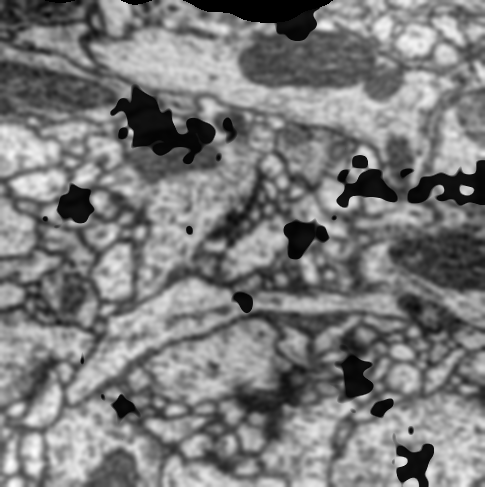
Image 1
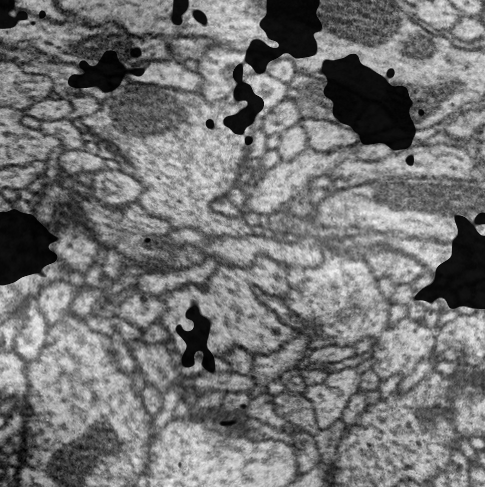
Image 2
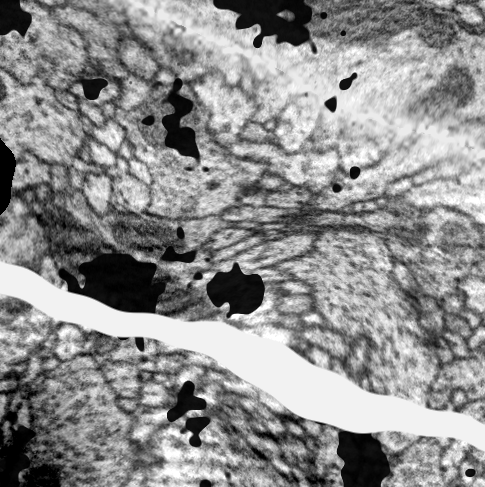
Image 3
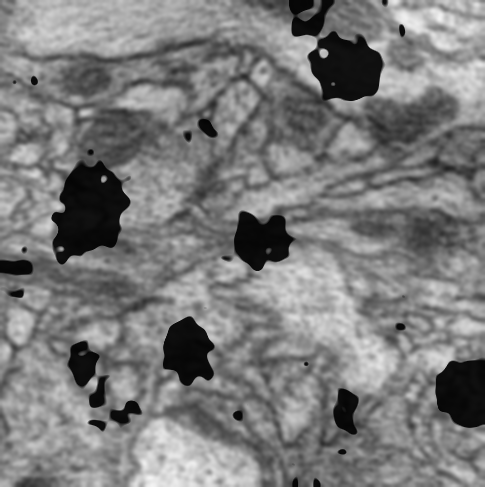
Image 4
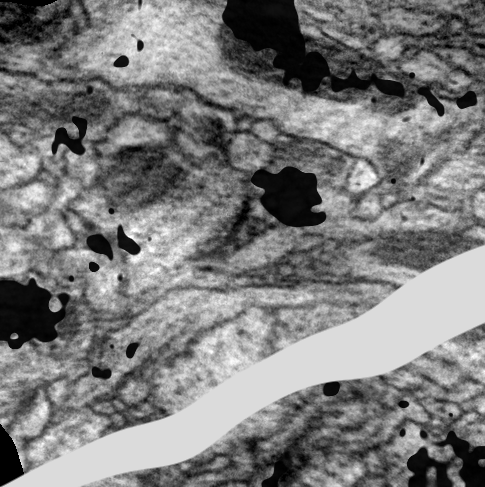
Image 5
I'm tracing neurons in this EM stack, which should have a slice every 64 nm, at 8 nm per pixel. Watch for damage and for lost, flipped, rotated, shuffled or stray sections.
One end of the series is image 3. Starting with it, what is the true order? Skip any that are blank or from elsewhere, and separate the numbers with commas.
3, 4, 2, 5, 1

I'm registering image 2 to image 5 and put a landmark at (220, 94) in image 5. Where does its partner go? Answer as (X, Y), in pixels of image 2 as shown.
(239, 40)

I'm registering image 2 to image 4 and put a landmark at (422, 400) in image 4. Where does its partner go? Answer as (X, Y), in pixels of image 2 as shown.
(451, 382)

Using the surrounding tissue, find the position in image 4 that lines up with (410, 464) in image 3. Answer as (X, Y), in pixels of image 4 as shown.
(378, 423)

